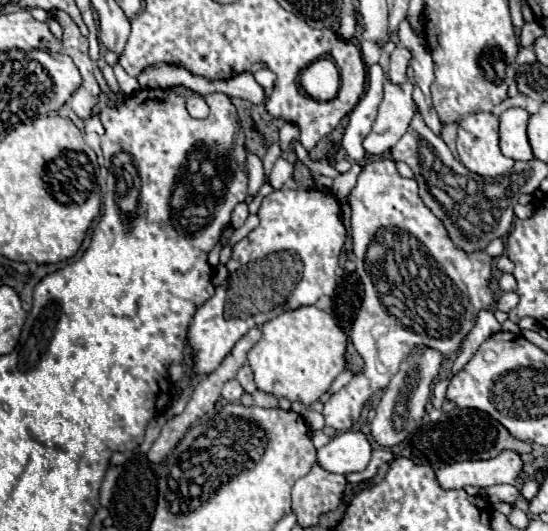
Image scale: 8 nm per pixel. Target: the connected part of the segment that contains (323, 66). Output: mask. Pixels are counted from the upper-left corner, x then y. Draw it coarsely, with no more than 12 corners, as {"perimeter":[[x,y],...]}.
{"perimeter":[[318,58],[300,72],[300,88],[314,100],[338,92],[338,68]]}

